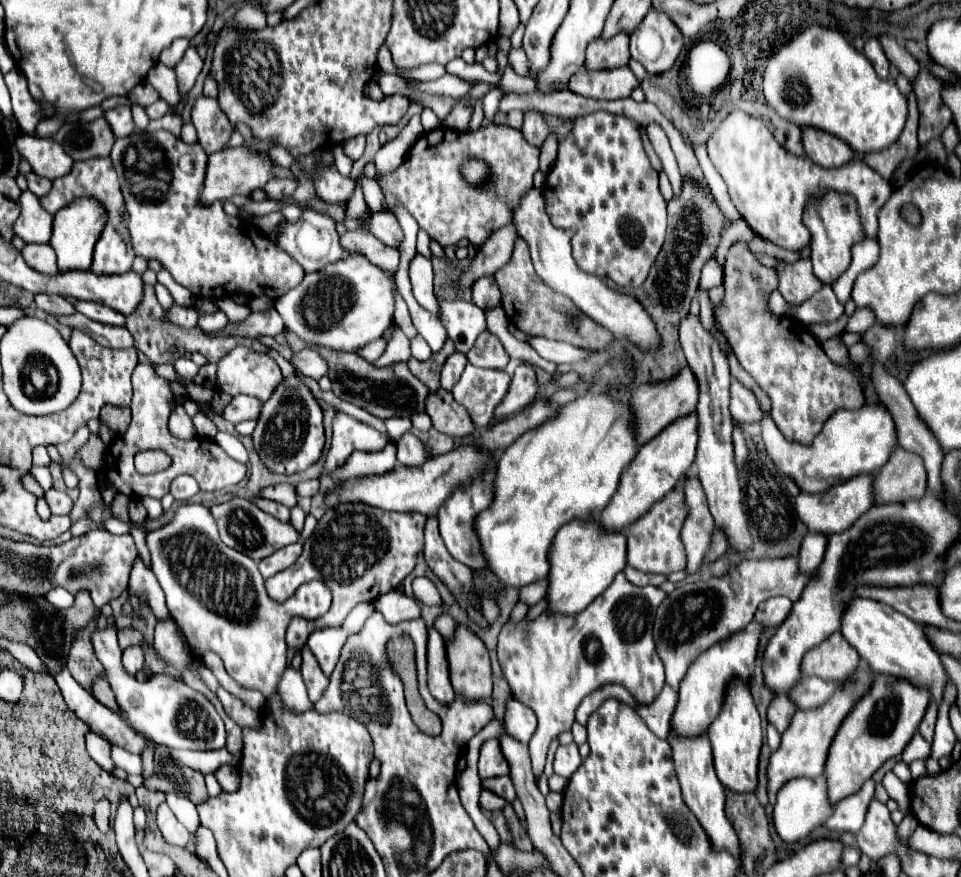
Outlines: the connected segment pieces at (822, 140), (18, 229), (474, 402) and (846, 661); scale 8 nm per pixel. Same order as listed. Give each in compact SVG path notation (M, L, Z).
M802 128L802 142L806 156L822 168L842 168L856 160L856 152L844 140L816 128Z
M30 190L22 192L20 206L22 206L22 212L20 212L18 220L14 222L14 232L20 238L24 238L26 242L48 244L50 236L52 236L52 220L54 220L54 216L48 214L40 206L40 200Z
M468 364L454 386L452 396L468 410L476 426L486 428L494 420L494 410L504 400L508 386L510 376L506 372L482 370Z
M834 632L804 656L800 672L804 676L818 676L826 682L834 682L848 678L850 672L856 670L858 662L858 652L840 636L840 632Z

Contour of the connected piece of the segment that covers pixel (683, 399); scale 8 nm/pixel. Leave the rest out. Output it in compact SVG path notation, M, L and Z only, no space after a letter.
M688 366L680 368L678 374L674 374L672 378L668 378L664 382L640 384L630 396L630 406L636 416L638 442L644 444L644 442L652 440L656 434L660 434L674 420L692 414L696 410L696 404L698 404L698 380Z

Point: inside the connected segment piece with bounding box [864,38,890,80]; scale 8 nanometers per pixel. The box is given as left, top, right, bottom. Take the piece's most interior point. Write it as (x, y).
(873, 50)

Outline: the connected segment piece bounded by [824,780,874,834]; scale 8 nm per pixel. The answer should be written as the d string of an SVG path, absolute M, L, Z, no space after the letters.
M866 780L856 794L840 800L840 804L834 806L834 814L824 822L824 828L830 832L856 834L864 824L864 812L868 810L872 798L874 798L874 780Z

